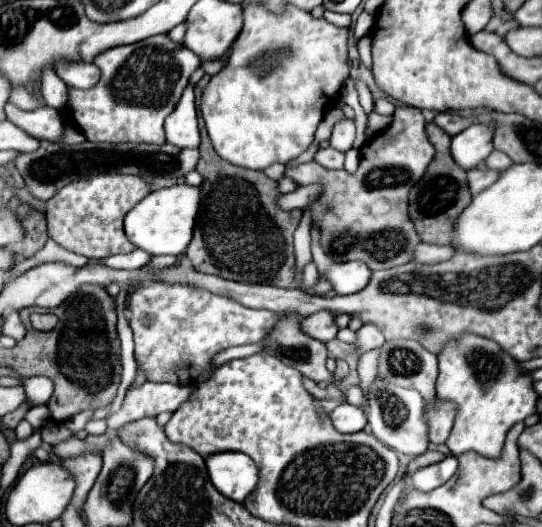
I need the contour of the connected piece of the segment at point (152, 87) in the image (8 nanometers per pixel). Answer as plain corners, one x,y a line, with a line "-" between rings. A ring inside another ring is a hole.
155,35
149,39
143,39
139,43
113,47
105,53
101,53
93,61
101,69
101,79
97,87
81,93
79,89
69,89
69,107
67,115
77,123
79,129
83,129
83,135
89,141
109,141
109,143
165,143
165,131
163,121
165,117
175,109
179,103
179,97
183,89
187,87
189,75
201,65
201,59
191,53
185,45
179,45
171,41
167,35

